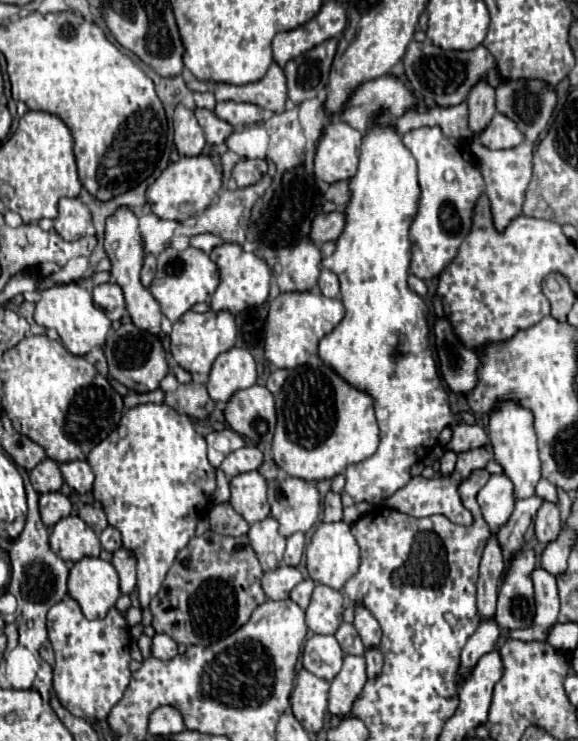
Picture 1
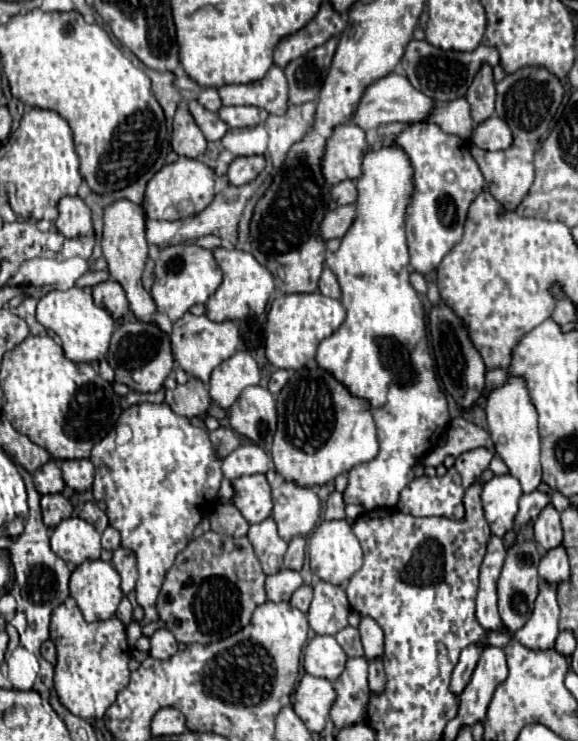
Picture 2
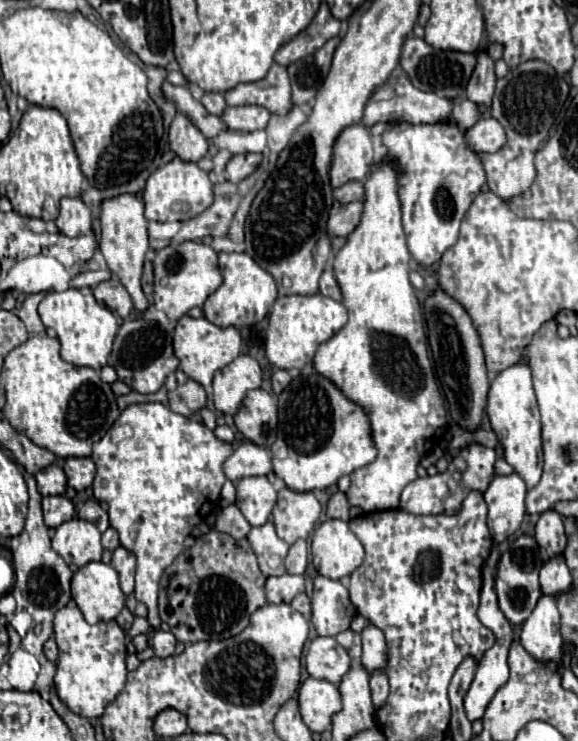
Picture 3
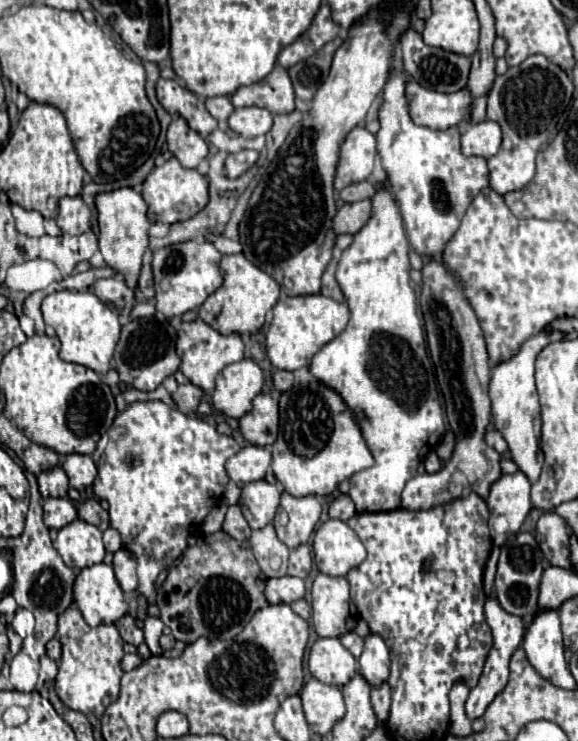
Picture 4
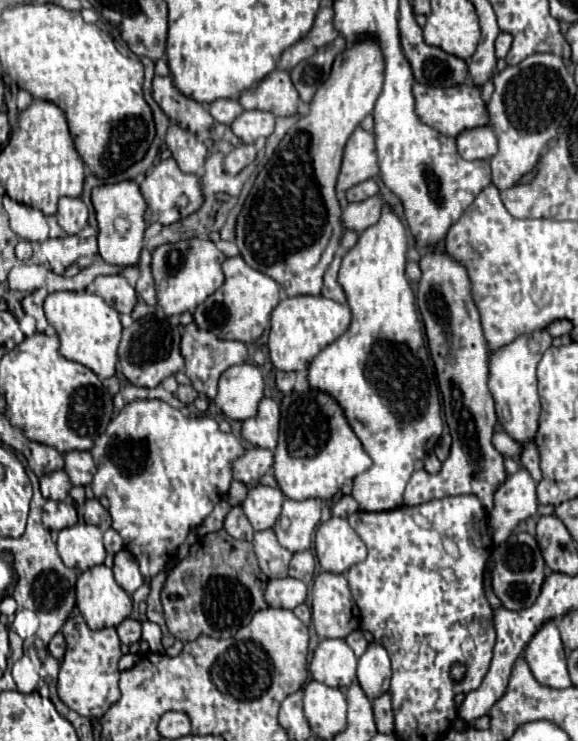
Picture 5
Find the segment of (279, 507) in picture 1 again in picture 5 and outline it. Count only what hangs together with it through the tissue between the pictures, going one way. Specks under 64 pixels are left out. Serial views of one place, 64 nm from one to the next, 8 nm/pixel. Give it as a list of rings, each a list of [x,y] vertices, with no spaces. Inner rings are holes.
[[[314,498],[290,500],[282,504],[282,514],[274,524],[278,542],[290,552],[312,548],[312,536],[320,522],[320,506]]]

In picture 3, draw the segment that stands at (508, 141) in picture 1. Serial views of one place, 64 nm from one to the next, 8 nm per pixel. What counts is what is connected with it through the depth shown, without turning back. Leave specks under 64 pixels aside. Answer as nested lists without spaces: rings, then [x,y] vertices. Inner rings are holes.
[[[482,116],[466,130],[466,144],[474,152],[496,152],[506,144],[506,132],[492,116]]]

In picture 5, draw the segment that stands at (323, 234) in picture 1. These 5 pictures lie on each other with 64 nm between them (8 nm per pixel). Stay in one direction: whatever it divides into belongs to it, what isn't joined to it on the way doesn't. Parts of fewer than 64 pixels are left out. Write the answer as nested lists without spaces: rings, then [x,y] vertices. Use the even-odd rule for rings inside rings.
[[[372,196],[370,200],[348,204],[342,210],[342,228],[354,230],[354,232],[364,232],[368,226],[378,222],[382,206],[384,206],[384,200],[380,196]]]

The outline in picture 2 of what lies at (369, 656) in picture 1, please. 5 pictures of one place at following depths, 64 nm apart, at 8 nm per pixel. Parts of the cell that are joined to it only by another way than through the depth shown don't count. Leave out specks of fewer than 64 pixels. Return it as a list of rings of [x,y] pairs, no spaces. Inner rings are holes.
[[[374,658],[368,660],[368,684],[372,688],[372,692],[382,692],[384,684],[386,684],[386,674],[382,668],[382,658]]]

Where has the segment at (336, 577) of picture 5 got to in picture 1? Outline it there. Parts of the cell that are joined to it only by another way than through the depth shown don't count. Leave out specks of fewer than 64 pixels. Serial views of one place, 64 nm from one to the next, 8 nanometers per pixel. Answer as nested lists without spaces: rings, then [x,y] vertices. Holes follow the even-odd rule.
[[[316,584],[310,606],[306,608],[306,624],[314,634],[334,634],[342,624],[340,592]]]

